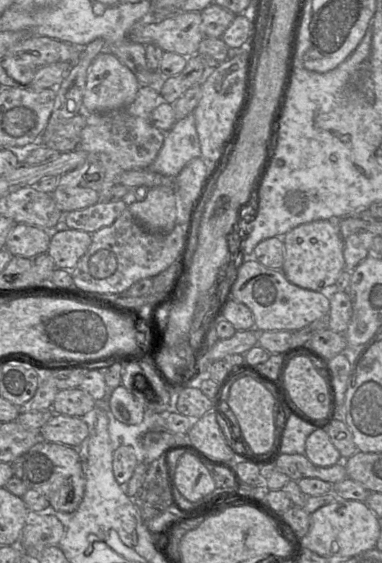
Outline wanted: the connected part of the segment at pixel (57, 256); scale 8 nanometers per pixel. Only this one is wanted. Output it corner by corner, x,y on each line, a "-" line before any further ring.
73,229
59,231
50,238
47,253
56,268
71,271
87,252
91,241
91,234
84,231

